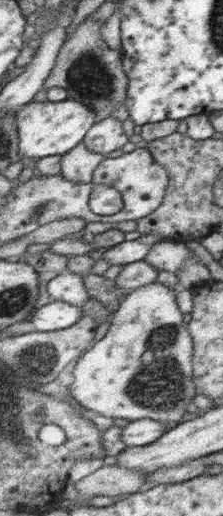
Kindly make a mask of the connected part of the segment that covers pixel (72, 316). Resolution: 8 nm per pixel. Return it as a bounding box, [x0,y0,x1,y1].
[29,301,84,332]

